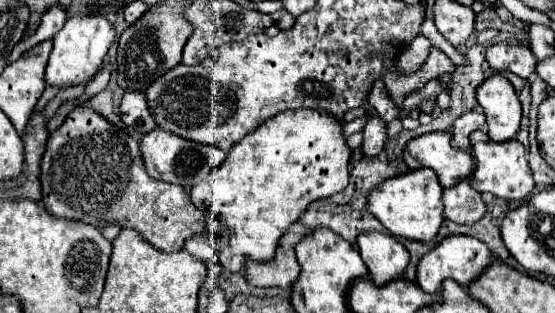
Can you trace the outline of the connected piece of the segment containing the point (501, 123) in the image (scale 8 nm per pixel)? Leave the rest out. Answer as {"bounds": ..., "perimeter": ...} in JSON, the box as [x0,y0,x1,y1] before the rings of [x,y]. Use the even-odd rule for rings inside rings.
{"bounds":[476,75,522,143],"perimeter":[[[492,75],[478,87],[476,99],[486,113],[490,139],[498,143],[514,139],[522,125],[522,105],[512,83],[502,75]]]}

